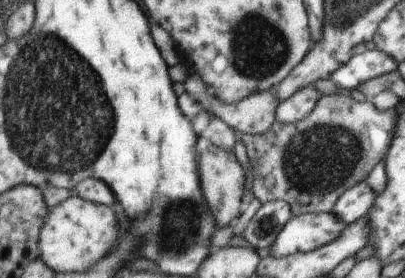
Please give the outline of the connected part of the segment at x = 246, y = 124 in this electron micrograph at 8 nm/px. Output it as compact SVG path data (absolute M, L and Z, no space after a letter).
M201 77L187 79L187 91L193 99L197 99L205 109L213 111L238 132L262 134L271 129L277 120L277 110L281 103L275 89L257 92L234 104L215 99L207 94Z

